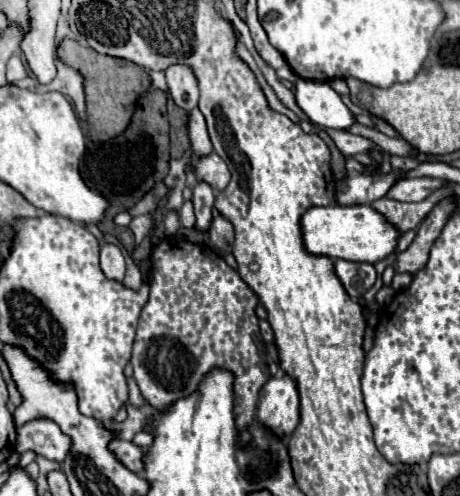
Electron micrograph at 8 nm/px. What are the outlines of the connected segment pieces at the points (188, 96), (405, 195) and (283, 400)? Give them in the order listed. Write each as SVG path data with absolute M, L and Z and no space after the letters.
M172 64L166 68L166 82L176 106L192 110L198 106L198 84L192 76L192 68L186 64Z
M400 178L388 190L386 198L400 200L400 202L422 202L430 192L440 188L444 182L436 178Z
M290 376L270 378L258 396L256 420L268 424L276 436L288 436L298 426L298 390Z

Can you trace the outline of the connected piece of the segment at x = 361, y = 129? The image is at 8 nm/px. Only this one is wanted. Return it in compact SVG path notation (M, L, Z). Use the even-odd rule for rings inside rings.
M354 124L352 128L348 128L348 132L360 134L360 136L364 136L364 138L374 140L382 150L386 150L388 154L394 154L394 156L416 154L416 150L414 150L410 144L406 144L402 138L390 138L390 136L382 134L380 130L376 130L376 128L366 128L366 126L362 126L362 124Z

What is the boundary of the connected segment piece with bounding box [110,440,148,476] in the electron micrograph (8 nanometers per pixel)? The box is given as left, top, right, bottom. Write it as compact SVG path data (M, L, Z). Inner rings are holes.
M114 440L110 444L110 448L116 452L118 460L126 468L136 472L138 476L144 476L144 452L148 452L148 450L136 446L134 442L126 442L126 440Z

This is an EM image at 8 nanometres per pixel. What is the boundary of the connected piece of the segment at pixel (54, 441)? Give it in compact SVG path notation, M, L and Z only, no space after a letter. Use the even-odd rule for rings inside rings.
M32 420L18 428L16 452L32 450L54 462L62 462L70 450L70 438L52 420Z

